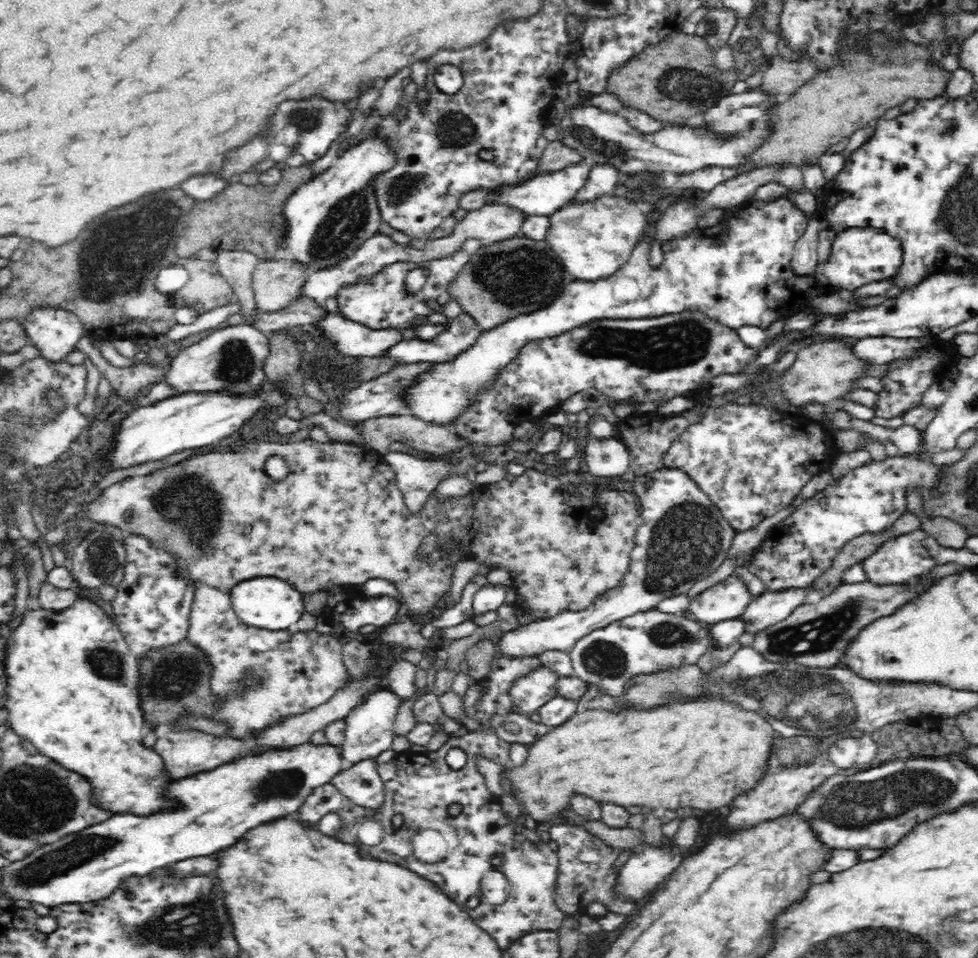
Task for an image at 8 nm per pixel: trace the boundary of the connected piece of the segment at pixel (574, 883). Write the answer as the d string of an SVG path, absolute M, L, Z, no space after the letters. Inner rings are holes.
M566 823L545 827L544 833L548 840L557 842L557 855L560 860L557 874L557 891L555 901L559 909L564 912L586 913L586 907L590 902L599 901L608 912L619 913L630 917L638 908L636 904L630 904L626 899L614 899L610 888L618 884L618 872L620 867L615 866L620 850L605 845L598 837L590 834L583 826L569 825ZM582 858L588 858L588 862L581 862ZM594 860L596 862L590 862Z

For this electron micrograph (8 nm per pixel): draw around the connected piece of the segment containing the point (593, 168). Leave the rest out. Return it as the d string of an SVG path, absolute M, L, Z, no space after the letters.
M591 163L588 176L586 176L582 188L576 193L575 199L583 202L583 200L592 200L602 194L611 193L617 185L620 173L613 164Z

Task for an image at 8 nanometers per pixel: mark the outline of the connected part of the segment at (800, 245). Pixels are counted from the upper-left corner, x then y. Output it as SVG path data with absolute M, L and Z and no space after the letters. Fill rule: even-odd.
M814 215L809 217L807 230L796 242L791 256L790 267L797 278L807 279L815 274L818 266L819 233L825 230L830 231L829 223L826 220L818 220L818 217Z

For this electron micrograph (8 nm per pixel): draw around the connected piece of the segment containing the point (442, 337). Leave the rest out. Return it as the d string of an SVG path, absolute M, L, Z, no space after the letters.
M462 312L458 318L450 319L446 328L432 340L402 340L383 356L394 361L394 366L454 360L458 354L474 345L481 331L472 317Z

